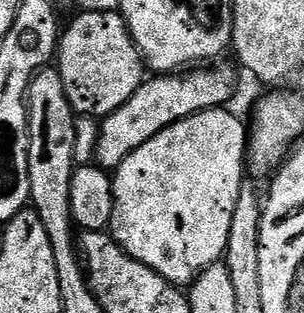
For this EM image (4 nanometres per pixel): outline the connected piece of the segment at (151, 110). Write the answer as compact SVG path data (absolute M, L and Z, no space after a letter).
M206 65L201 69L190 69L185 73L162 73L157 77L147 78L132 93L132 97L120 109L101 120L102 128L98 131L97 166L103 169L117 169L144 141L152 141L168 125L180 121L189 115L207 111L213 107L226 107L234 95L234 71L222 65Z

